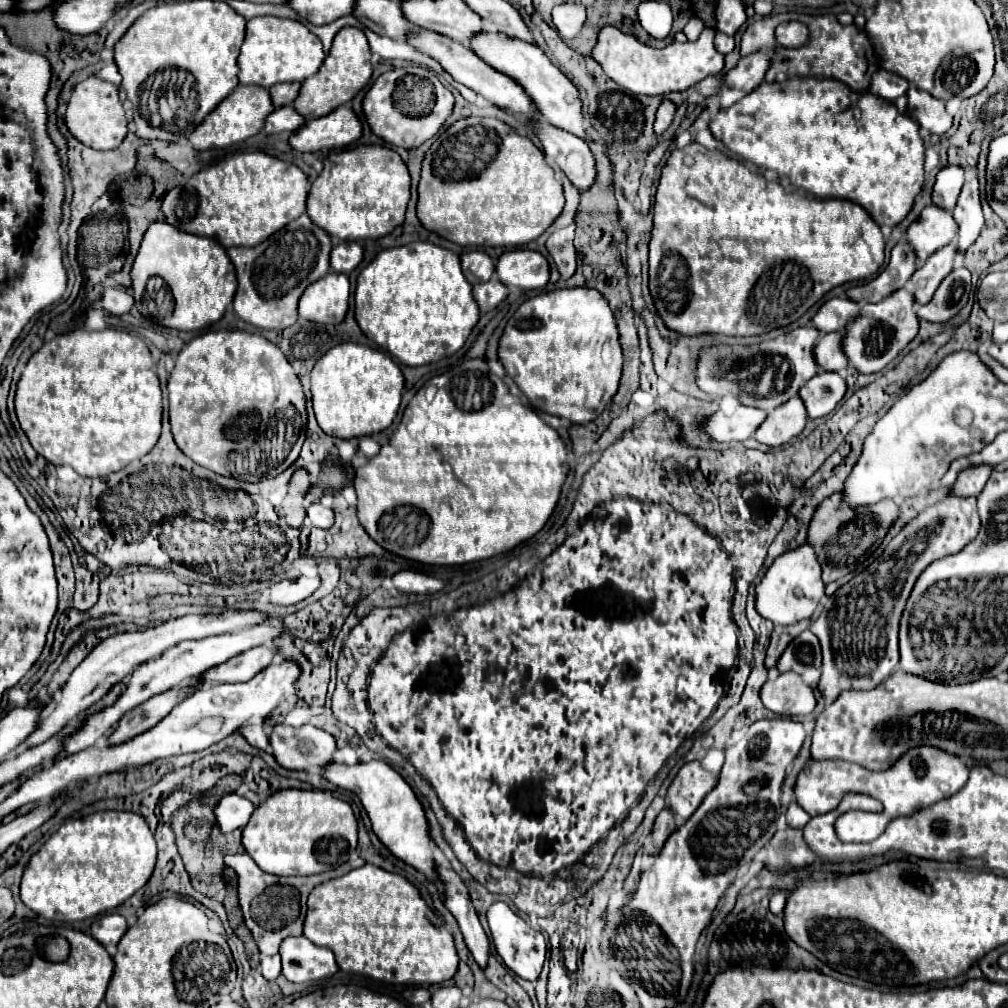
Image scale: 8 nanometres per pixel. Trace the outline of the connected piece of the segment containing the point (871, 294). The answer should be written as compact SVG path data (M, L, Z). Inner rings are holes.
M901 239L891 251L891 261L885 267L885 271L869 283L851 287L845 295L851 301L877 303L877 301L885 299L887 295L891 295L893 291L897 291L899 287L903 287L915 269L917 269L915 253L911 251L911 247L907 247L907 241Z

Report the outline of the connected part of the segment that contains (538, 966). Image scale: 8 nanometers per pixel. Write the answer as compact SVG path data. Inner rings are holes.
M493 903L487 911L487 921L489 921L489 929L491 929L491 937L495 943L495 949L499 953L499 957L503 959L503 963L515 971L515 975L519 975L525 981L535 983L539 979L539 973L543 969L545 963L545 953L547 953L547 945L545 939L539 931L535 931L533 927L529 927L507 903Z

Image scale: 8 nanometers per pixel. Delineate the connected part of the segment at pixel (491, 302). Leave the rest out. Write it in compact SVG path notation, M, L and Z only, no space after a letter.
M493 275L487 283L477 283L473 285L473 295L479 303L481 313L489 313L493 311L501 301L507 299L509 289L497 279L497 275Z

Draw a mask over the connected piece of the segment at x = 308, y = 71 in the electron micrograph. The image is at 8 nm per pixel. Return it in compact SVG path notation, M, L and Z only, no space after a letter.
M255 17L247 21L245 43L237 59L239 81L243 85L259 85L265 89L277 83L301 83L319 71L323 59L323 45L319 43L319 39L315 39L315 35L311 35L311 31L303 23L283 17Z

